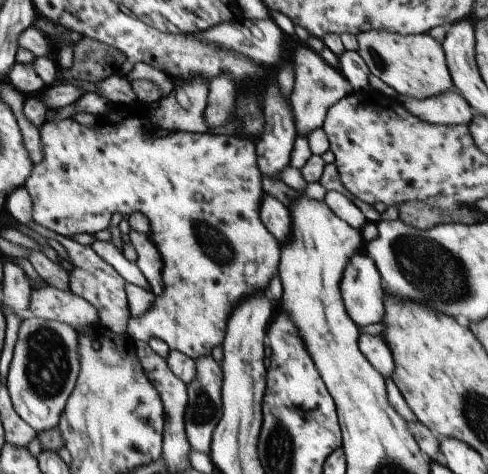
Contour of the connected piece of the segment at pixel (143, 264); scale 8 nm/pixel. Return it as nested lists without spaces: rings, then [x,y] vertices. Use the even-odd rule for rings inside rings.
[[[133,227],[130,228],[128,234],[130,235],[130,242],[138,254],[137,266],[152,286],[151,291],[157,297],[162,297],[165,290],[162,279],[163,261],[157,245],[148,235],[136,231]]]

